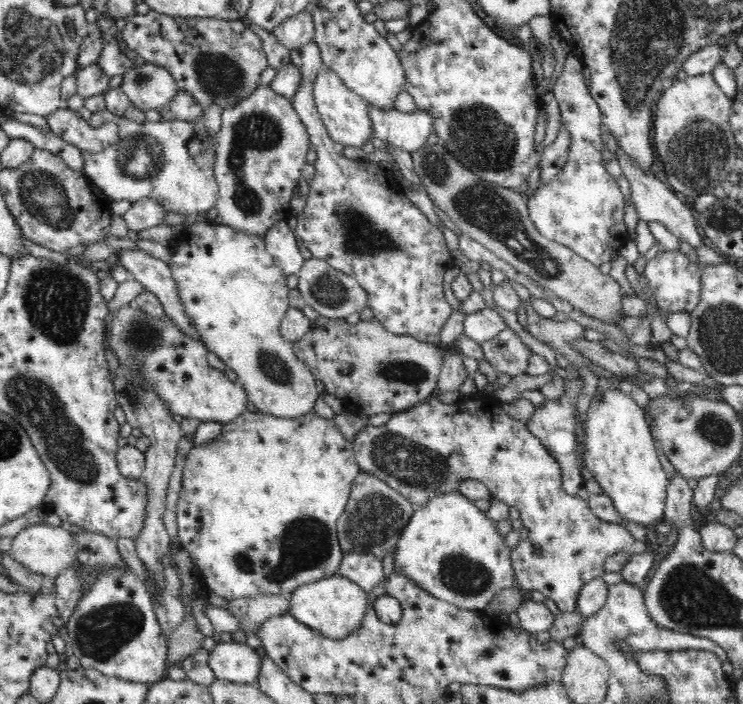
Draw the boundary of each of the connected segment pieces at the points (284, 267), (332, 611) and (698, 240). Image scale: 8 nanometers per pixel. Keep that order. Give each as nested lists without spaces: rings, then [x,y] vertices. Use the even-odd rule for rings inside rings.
[[[284,220],[276,222],[265,234],[265,249],[284,276],[294,275],[305,260],[300,255],[294,232]]]
[[[329,575],[316,582],[298,586],[291,593],[290,605],[290,613],[298,622],[336,642],[346,638],[360,626],[368,607],[367,594],[360,586],[342,575]]]
[[[622,152],[617,156],[617,160],[623,169],[623,174],[631,185],[631,204],[634,205],[634,211],[638,215],[638,220],[646,220],[648,223],[652,221],[661,222],[670,233],[678,237],[679,242],[692,246],[694,250],[710,245],[708,239],[702,238],[702,234],[698,232],[700,226],[698,225],[696,215],[674,194],[671,188],[665,186],[659,179],[656,179],[652,173],[644,175],[642,171],[638,171]]]

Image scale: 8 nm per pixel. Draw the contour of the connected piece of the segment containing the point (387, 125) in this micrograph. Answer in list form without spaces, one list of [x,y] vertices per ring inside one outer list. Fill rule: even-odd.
[[[369,107],[374,121],[375,137],[392,148],[411,153],[426,145],[426,138],[433,133],[432,118],[426,112],[381,112]]]

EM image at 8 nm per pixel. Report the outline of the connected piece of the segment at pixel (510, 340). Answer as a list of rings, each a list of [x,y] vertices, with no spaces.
[[[508,325],[494,335],[494,338],[482,343],[481,348],[485,360],[495,369],[495,372],[504,374],[508,378],[526,374],[530,357],[534,354]]]

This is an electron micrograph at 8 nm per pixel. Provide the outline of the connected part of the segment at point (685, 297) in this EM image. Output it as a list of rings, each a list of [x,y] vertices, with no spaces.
[[[661,249],[653,259],[647,262],[645,274],[649,281],[649,290],[662,312],[687,311],[690,313],[696,306],[698,292],[700,292],[701,269],[690,261],[688,255]]]

